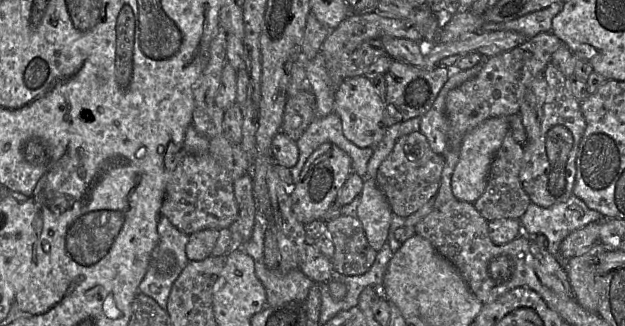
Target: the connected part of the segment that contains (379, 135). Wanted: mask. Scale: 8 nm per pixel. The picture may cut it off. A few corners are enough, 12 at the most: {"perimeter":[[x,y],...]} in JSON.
{"perimeter":[[366,76],[342,81],[333,110],[344,136],[375,148],[386,102]]}

